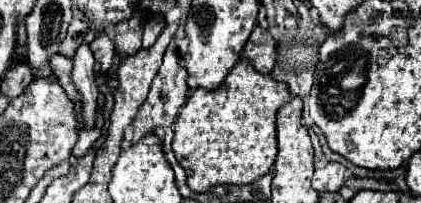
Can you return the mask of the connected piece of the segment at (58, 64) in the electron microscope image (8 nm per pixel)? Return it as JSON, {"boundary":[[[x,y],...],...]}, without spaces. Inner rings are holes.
{"boundary":[[[53,55],[51,59],[51,65],[65,89],[65,93],[69,95],[69,99],[75,103],[75,111],[77,111],[77,95],[73,93],[73,83],[69,81],[69,73],[71,73],[71,59],[69,57],[63,57],[63,55]]]}

